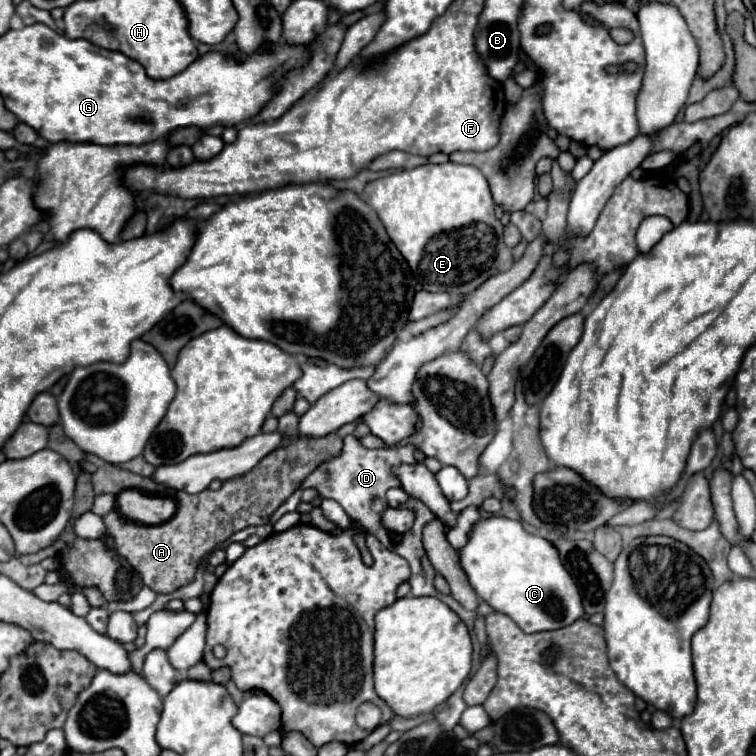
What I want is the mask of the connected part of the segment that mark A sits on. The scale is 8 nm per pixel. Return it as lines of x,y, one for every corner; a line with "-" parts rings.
336,433
326,437
298,437
288,447
278,447
268,453
246,475
224,481
218,491
204,489
196,495
178,491
178,515
162,525
130,523
112,511
104,517
108,535
114,537
116,553
140,573
146,587
156,593
172,593
194,579
200,559
206,557
218,543
250,525
266,525
274,509
300,487
306,475
310,475
322,461
336,457
340,449
342,439

